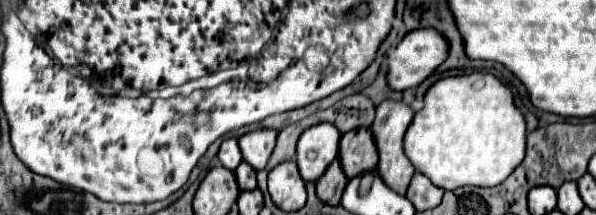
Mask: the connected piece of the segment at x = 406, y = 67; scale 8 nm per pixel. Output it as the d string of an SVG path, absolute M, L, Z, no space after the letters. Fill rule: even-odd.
M434 28L426 30L414 30L404 36L404 40L392 50L390 54L390 66L388 66L388 84L394 90L408 90L420 86L428 76L434 74L434 70L448 58L450 44L448 40Z

